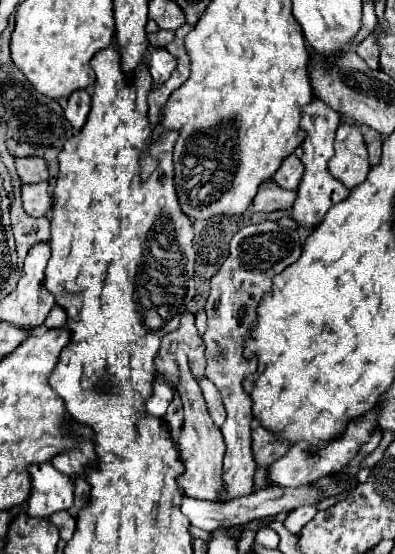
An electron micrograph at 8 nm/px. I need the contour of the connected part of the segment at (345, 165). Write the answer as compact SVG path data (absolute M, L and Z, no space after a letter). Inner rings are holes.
M342 123L336 131L334 149L336 149L336 153L328 163L330 165L328 171L346 189L354 189L356 185L360 185L366 179L366 175L370 171L366 143L364 143L358 127Z

